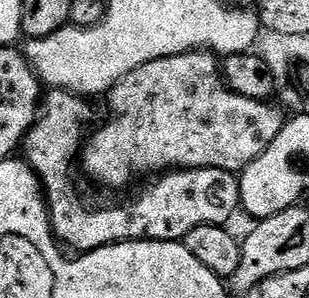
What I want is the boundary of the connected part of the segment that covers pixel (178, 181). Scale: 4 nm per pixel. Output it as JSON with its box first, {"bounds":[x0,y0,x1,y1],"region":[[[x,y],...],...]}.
{"bounds":[21,88,240,254],"region":[[[52,88],[42,97],[39,112],[35,116],[35,124],[23,139],[21,145],[22,159],[26,160],[43,185],[43,195],[47,198],[47,211],[51,214],[51,230],[60,245],[72,248],[72,253],[82,254],[104,248],[110,244],[124,244],[126,240],[178,240],[193,230],[193,226],[206,224],[228,223],[227,219],[236,211],[240,211],[239,176],[234,172],[213,170],[212,168],[185,168],[172,170],[160,175],[156,184],[143,188],[132,200],[124,204],[115,204],[112,208],[90,208],[79,197],[75,184],[71,181],[71,167],[76,167],[77,157],[81,152],[81,145],[85,140],[83,127],[91,120],[91,108],[88,97],[78,96],[75,92],[66,92],[64,88]]]}

